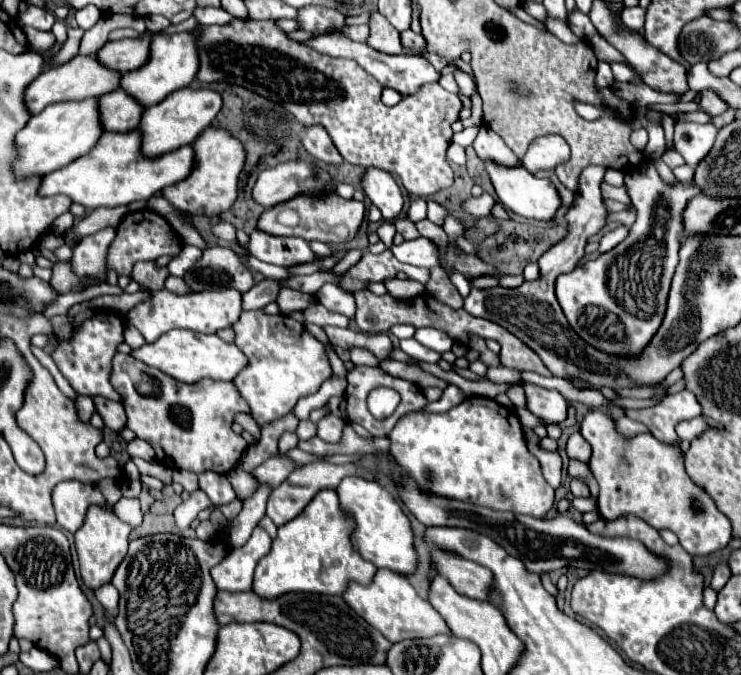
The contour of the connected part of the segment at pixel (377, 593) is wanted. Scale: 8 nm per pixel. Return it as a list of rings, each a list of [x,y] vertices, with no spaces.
[[[378,569],[370,585],[364,587],[358,583],[350,583],[342,597],[358,615],[362,615],[362,619],[366,619],[374,629],[386,635],[390,643],[398,643],[404,639],[416,639],[416,637],[452,635],[444,617],[428,601],[418,597],[418,593],[412,589],[408,579],[400,573]]]

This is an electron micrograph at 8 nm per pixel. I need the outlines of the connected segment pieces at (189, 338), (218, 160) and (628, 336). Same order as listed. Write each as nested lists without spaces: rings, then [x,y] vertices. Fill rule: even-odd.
[[[176,329],[176,331],[164,333],[158,341],[146,343],[140,349],[134,349],[130,355],[146,363],[148,367],[156,367],[162,373],[184,383],[196,383],[206,377],[214,381],[232,381],[236,373],[246,365],[246,357],[242,357],[242,351],[236,345],[228,345],[216,335],[194,333],[190,329]]]
[[[208,127],[192,143],[192,149],[194,149],[192,173],[184,181],[162,189],[162,197],[168,203],[172,203],[172,207],[176,207],[178,211],[184,211],[190,215],[220,217],[236,201],[238,175],[240,175],[242,165],[244,165],[244,147],[228,131]]]
[[[652,163],[642,165],[636,173],[626,173],[624,185],[638,213],[630,235],[612,251],[556,279],[556,297],[572,329],[584,341],[590,341],[590,345],[614,355],[634,355],[642,351],[658,331],[666,311],[670,281],[678,265],[682,211],[688,199],[700,193],[692,183],[662,183]]]

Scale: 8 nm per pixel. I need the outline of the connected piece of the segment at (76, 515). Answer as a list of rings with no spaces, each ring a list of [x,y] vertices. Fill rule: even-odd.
[[[62,481],[58,483],[54,489],[52,489],[52,505],[54,505],[54,511],[56,511],[56,519],[58,519],[58,525],[68,529],[70,533],[74,533],[82,521],[84,521],[84,515],[86,515],[86,509],[96,503],[96,505],[106,505],[102,493],[94,487],[94,485],[88,485],[88,483],[82,483],[82,481]]]

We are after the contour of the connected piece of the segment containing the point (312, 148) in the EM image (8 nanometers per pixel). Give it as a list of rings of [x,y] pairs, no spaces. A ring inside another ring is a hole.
[[[320,125],[304,129],[302,145],[320,163],[328,163],[328,165],[342,165],[344,163],[344,159],[340,157],[338,149],[332,143],[332,139],[328,137],[328,133]]]

